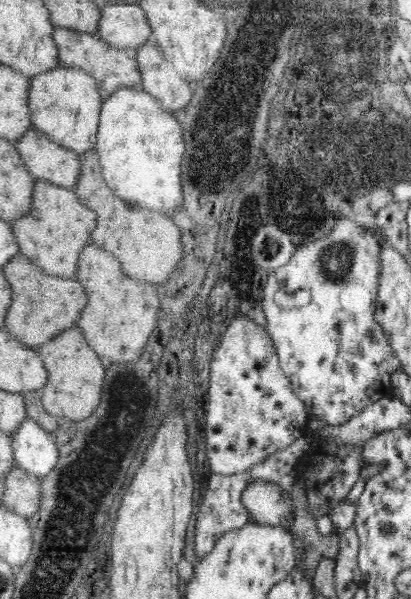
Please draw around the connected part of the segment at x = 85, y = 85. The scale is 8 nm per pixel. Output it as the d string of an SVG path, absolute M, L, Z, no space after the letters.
M59 65L29 80L28 108L33 128L39 129L57 145L76 152L78 156L95 149L103 100L96 80L85 68Z

